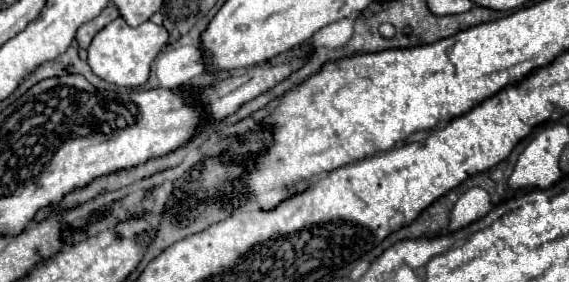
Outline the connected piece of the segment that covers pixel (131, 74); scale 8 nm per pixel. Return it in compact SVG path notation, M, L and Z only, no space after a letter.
M117 17L93 37L87 49L87 63L97 77L109 83L139 87L149 79L151 63L157 57L157 53L163 51L163 47L167 45L167 39L169 39L169 33L161 25L145 21L139 27L129 27L121 17Z

